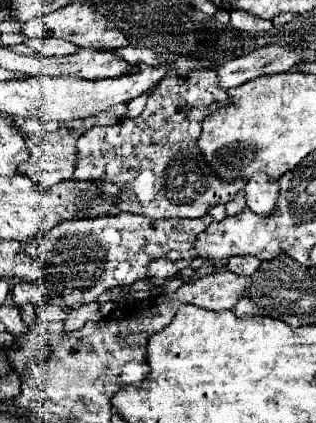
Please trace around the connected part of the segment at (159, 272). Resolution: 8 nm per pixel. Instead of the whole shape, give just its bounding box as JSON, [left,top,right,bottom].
[148,259,178,279]

